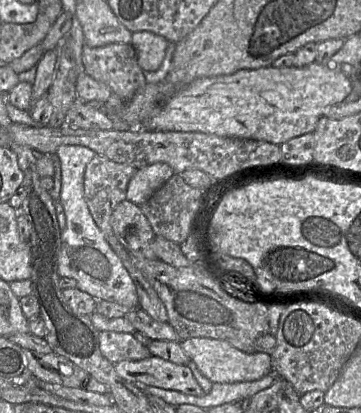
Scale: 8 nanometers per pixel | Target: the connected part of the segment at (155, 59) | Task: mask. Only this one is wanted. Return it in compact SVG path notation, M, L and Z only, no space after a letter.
M149 31L132 33L131 45L143 71L156 71L161 66L168 42L163 36Z

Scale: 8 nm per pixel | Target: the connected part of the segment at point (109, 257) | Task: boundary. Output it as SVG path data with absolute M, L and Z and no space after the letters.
M64 144L56 150L62 176L60 200L66 216L66 227L61 231L57 271L60 277L75 279L77 287L95 300L112 301L129 308L139 308L135 284L96 225L84 197L85 168L95 155L95 151L81 145Z

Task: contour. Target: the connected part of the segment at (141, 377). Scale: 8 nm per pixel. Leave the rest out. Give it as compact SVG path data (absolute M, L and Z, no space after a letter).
M157 356L143 360L122 360L114 364L116 373L128 382L175 390L188 395L206 393L187 365L178 365Z

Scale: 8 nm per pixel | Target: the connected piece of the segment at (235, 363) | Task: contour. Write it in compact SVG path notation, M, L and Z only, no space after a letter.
M196 337L182 340L180 345L199 371L212 383L235 383L258 380L272 371L271 356L264 352L245 353L228 342Z

